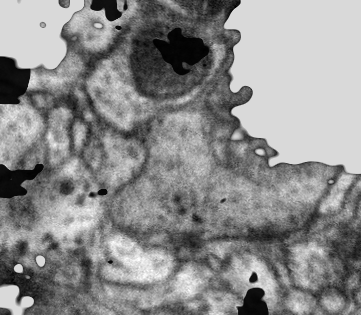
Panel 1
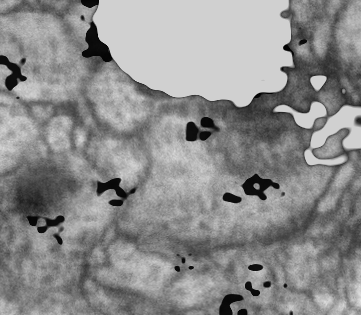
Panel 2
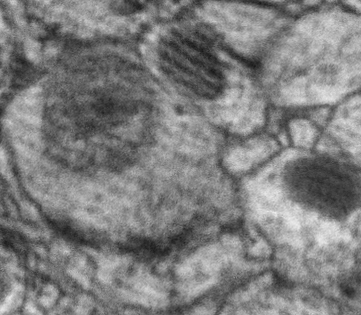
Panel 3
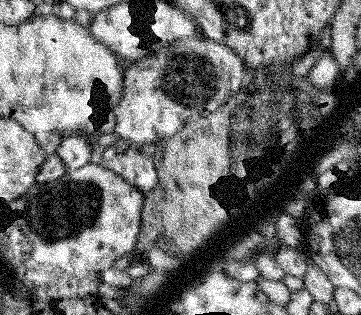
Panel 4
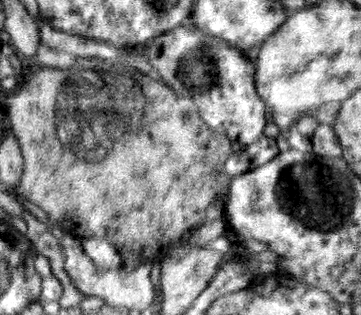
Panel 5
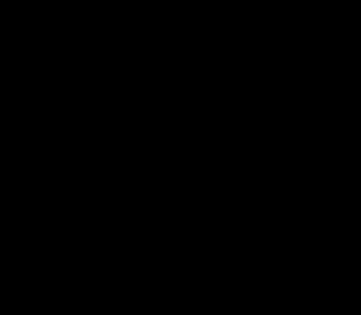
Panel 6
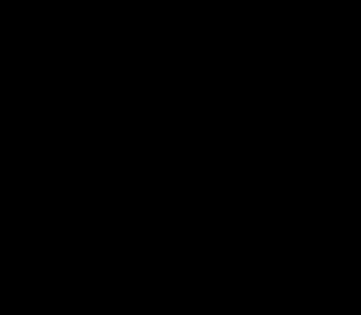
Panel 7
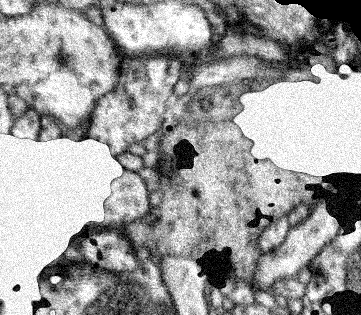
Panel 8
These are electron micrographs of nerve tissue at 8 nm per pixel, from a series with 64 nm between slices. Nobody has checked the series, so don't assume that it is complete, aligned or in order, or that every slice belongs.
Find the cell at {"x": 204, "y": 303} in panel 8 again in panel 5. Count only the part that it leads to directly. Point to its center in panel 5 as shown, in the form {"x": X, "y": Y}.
{"x": 182, "y": 281}

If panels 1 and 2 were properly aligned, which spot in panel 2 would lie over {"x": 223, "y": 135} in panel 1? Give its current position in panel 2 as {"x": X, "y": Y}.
{"x": 220, "y": 144}

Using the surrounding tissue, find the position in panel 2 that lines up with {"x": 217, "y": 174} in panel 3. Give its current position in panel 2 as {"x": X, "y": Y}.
{"x": 147, "y": 185}

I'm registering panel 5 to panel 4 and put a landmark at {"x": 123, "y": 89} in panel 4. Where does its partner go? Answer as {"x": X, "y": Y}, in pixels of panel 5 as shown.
{"x": 259, "y": 83}

